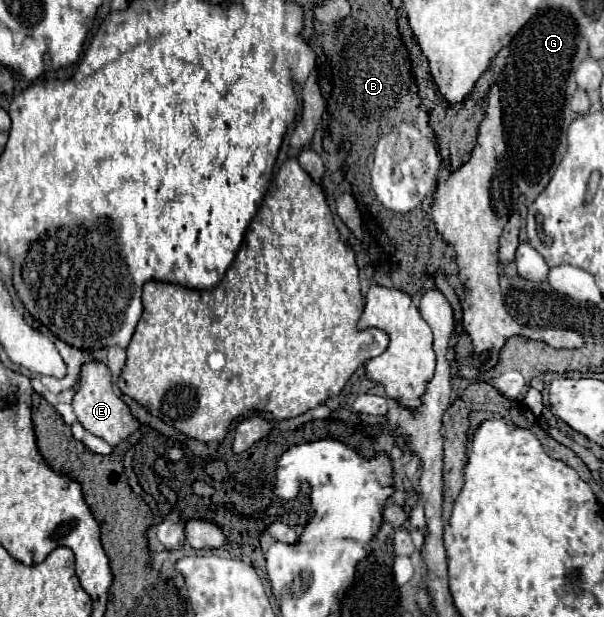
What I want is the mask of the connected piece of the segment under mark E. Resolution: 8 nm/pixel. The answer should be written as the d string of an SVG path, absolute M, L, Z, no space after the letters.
M90 362L82 368L80 374L80 388L76 390L76 396L72 400L74 406L74 414L78 418L78 422L94 436L106 440L110 446L118 446L124 438L128 438L130 434L134 434L140 424L138 420L130 414L130 408L124 404L124 400L114 392L114 380L112 380L112 372L108 370L106 364L100 362Z

